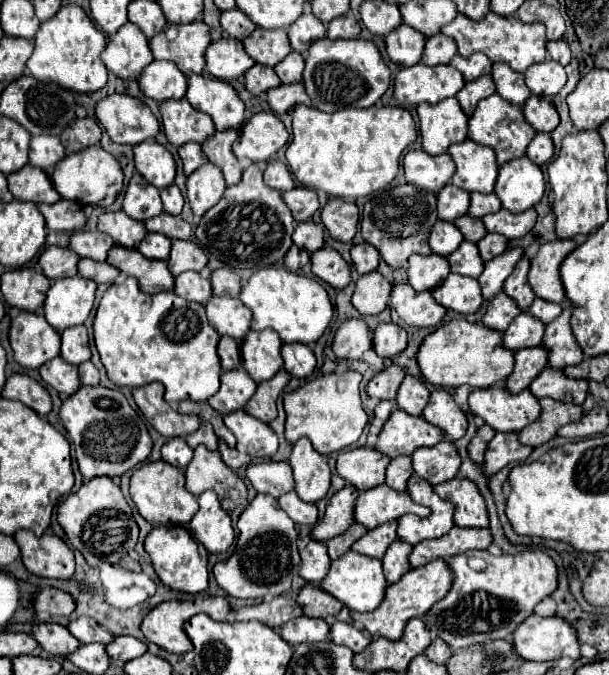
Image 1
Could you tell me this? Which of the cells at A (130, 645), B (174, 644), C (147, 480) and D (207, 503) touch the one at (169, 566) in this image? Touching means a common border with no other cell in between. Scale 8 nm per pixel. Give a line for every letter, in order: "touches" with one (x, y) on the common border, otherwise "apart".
A: apart
B: touches (195, 595)
C: touches (171, 524)
D: touches (198, 540)

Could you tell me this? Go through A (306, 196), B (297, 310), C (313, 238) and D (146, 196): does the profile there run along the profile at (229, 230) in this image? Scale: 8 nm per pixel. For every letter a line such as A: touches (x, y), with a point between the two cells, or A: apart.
A: touches (288, 208)
B: touches (265, 266)
C: touches (292, 234)
D: apart

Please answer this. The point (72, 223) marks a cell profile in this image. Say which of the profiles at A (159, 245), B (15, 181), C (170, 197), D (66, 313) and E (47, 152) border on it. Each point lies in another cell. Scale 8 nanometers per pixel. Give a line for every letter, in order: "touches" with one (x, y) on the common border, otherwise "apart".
A: apart
B: touches (49, 203)
C: apart
D: apart
E: apart

